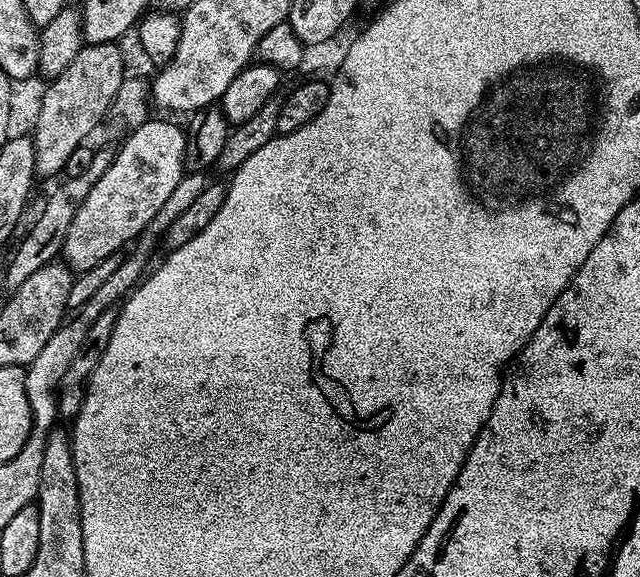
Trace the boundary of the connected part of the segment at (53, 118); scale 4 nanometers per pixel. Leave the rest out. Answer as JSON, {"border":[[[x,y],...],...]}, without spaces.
{"border":[[[90,42],[80,49],[78,56],[74,56],[66,72],[47,83],[48,87],[40,98],[40,107],[36,110],[36,127],[30,131],[36,173],[41,179],[55,179],[63,171],[66,160],[70,160],[74,148],[85,145],[96,125],[109,117],[115,94],[125,77],[122,52],[117,43]]]}

